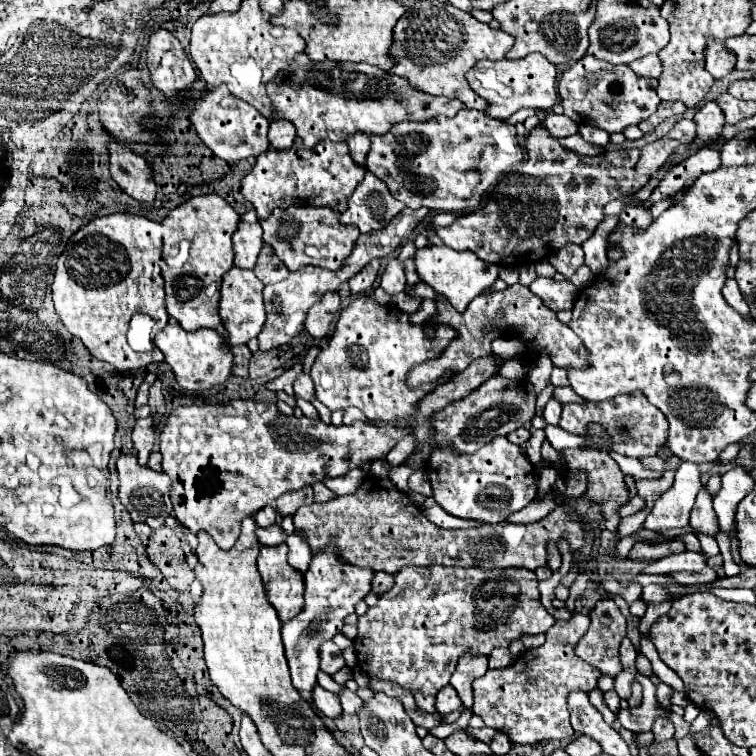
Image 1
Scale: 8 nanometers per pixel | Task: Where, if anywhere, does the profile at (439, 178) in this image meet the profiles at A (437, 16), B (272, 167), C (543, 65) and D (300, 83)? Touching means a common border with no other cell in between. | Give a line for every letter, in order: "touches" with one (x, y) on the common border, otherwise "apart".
A: touches (474, 109)
B: touches (353, 159)
C: touches (495, 118)
D: touches (400, 122)

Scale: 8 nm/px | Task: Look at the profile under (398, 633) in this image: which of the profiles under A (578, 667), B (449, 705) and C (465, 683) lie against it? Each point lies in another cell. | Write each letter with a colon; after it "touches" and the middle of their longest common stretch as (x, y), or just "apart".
A: touches (551, 627)
B: touches (436, 696)
C: touches (462, 655)

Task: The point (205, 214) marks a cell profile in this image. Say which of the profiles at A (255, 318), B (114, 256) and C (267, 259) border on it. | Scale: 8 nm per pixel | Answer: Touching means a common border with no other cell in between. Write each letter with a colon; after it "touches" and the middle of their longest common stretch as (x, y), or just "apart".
A: touches (218, 303)
B: touches (164, 297)
C: apart

